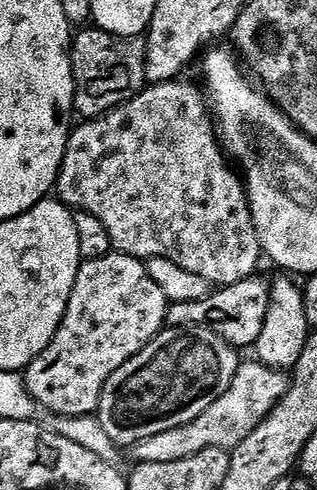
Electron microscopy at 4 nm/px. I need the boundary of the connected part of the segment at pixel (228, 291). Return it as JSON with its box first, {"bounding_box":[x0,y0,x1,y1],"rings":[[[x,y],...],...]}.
{"bounding_box":[167,275,272,347],"rings":[[[261,275],[243,279],[234,285],[226,285],[210,292],[201,301],[178,301],[170,304],[167,318],[169,325],[200,325],[208,323],[217,332],[222,333],[235,347],[241,345],[256,346],[267,319],[269,300],[272,297],[270,282],[264,281]]]}

